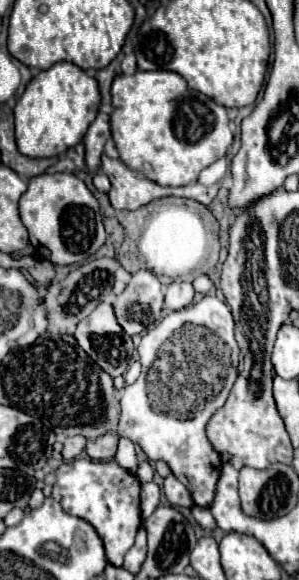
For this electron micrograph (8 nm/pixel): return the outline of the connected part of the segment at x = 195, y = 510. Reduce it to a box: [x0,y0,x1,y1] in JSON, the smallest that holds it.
[191,506,217,530]

